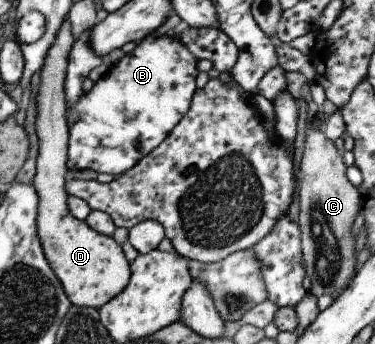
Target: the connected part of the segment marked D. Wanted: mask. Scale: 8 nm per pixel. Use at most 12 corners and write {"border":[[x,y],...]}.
{"border":[[67,19],[35,103],[36,232],[70,304],[98,310],[128,284],[111,236],[68,213]]}

